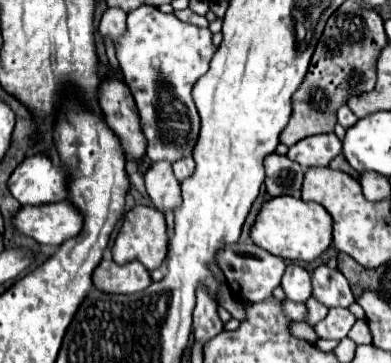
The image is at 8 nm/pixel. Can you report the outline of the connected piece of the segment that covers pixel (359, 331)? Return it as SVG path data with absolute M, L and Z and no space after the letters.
M356 321L348 333L348 337L356 343L356 345L366 345L366 343L372 343L372 337L370 337L370 329L366 325L366 321Z

